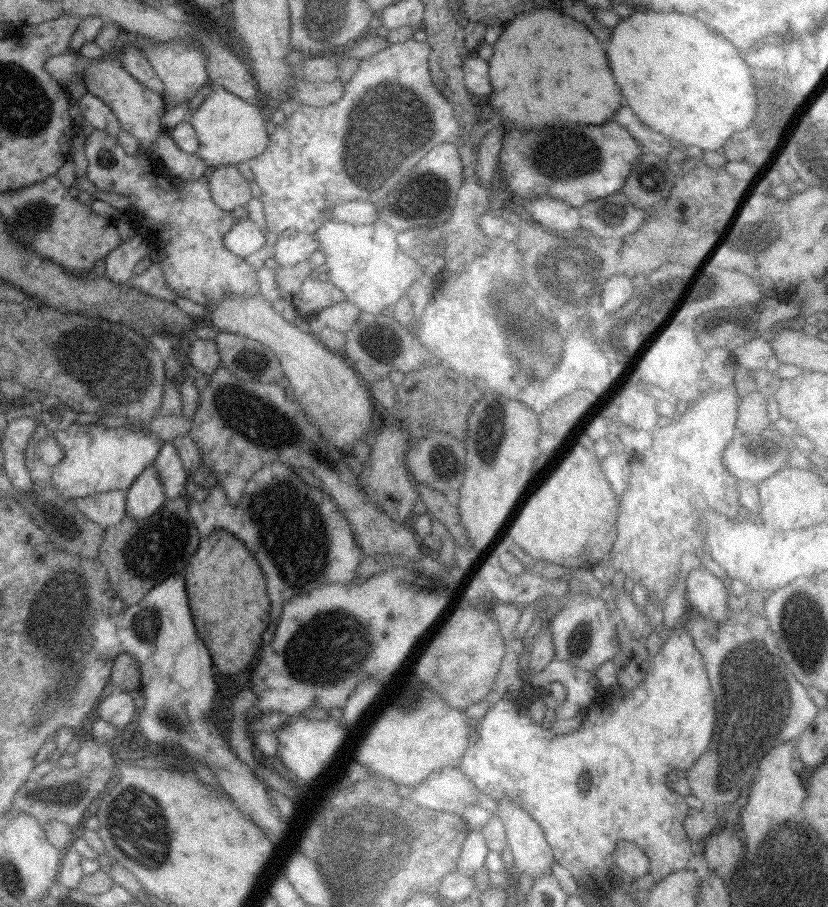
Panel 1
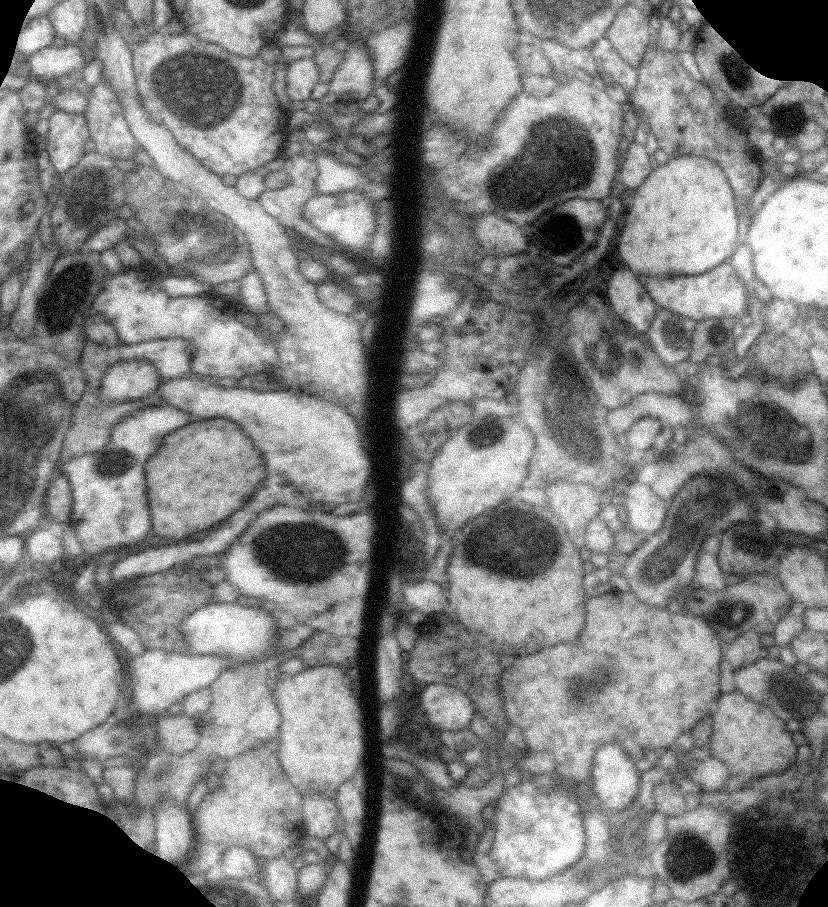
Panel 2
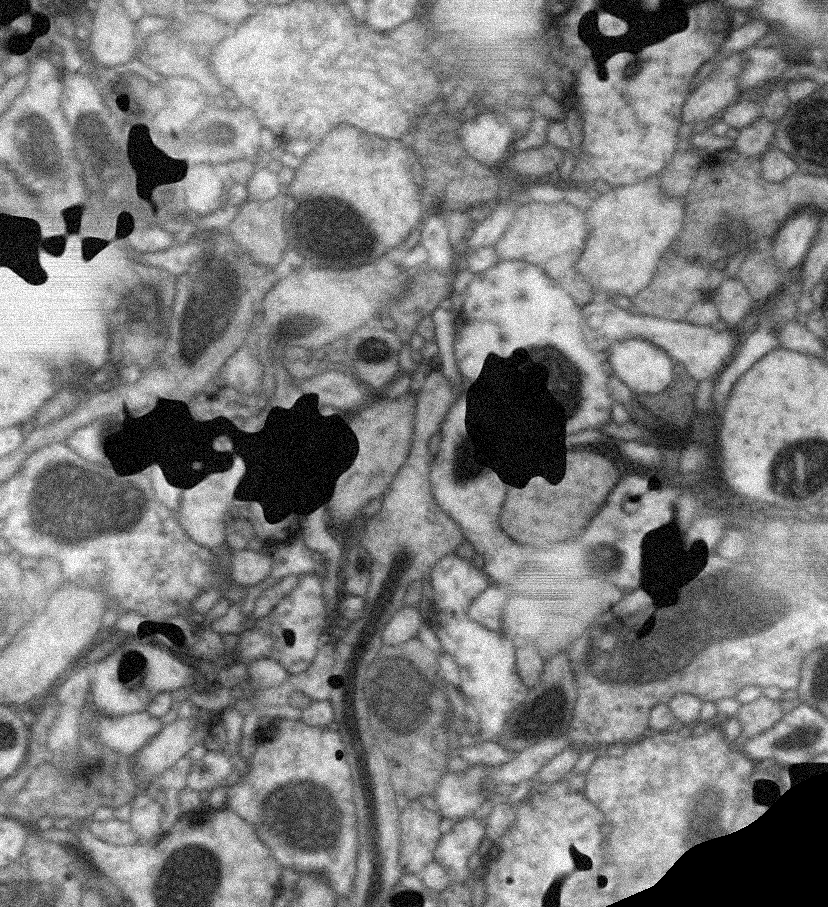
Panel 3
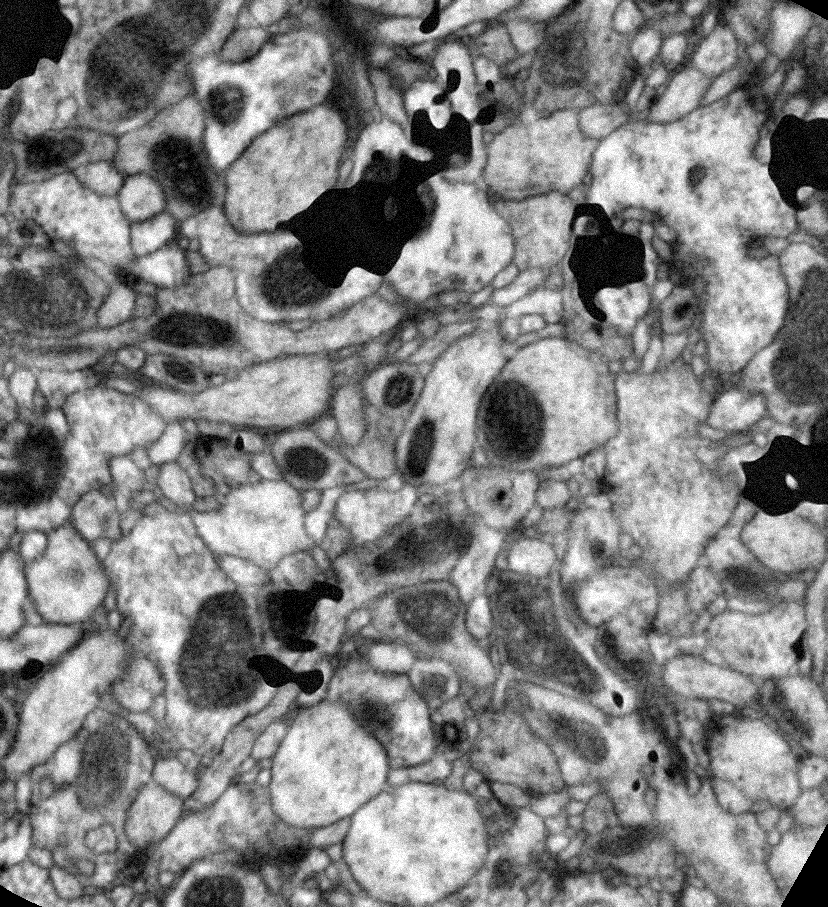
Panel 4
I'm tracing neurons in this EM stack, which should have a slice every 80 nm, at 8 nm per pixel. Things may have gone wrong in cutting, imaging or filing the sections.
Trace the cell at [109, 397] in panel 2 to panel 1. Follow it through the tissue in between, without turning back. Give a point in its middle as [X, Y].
[146, 498]

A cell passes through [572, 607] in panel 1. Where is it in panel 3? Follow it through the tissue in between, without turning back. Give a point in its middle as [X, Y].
[485, 137]

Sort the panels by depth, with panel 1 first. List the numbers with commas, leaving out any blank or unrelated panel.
1, 4, 3, 2

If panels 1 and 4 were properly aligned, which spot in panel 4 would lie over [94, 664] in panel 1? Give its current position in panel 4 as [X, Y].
[201, 34]

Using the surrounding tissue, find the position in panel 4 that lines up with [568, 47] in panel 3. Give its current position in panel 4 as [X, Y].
[714, 232]

